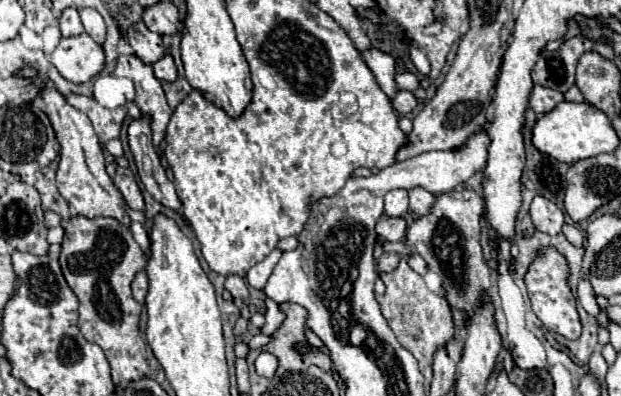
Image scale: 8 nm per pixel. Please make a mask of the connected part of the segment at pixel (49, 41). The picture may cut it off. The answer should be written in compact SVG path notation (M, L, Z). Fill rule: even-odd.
M48 26L44 32L42 32L42 38L44 38L44 54L50 56L54 52L54 48L58 46L62 34L60 34L60 28L58 26Z

